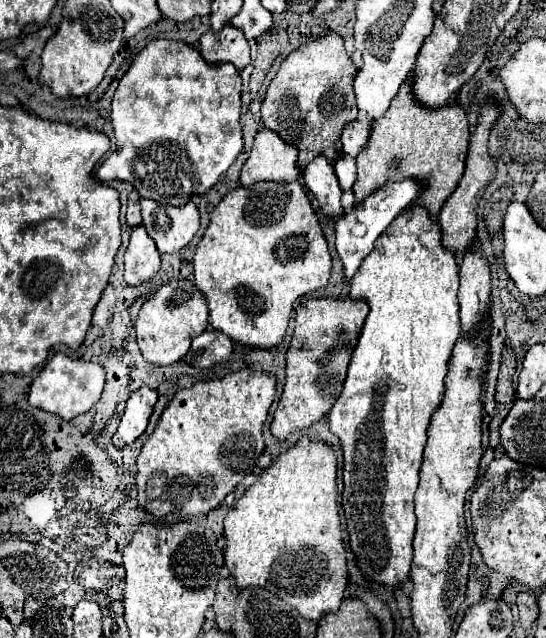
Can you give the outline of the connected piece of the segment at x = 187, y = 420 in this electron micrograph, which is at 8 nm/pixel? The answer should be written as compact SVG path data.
M237 371L223 379L197 383L177 391L165 407L155 431L145 441L137 457L137 501L139 507L157 519L165 515L183 515L183 519L203 517L249 475L263 453L263 423L275 397L275 377L257 371Z

